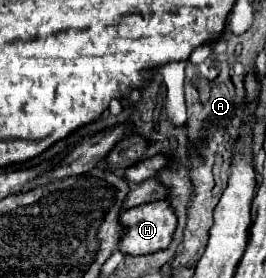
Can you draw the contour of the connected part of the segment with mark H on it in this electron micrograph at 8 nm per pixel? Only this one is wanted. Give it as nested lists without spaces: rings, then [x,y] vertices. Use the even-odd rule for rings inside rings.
[[[154,201],[154,203],[148,203],[146,207],[134,207],[126,213],[122,213],[118,223],[120,223],[120,227],[122,225],[126,227],[124,235],[120,237],[118,251],[124,255],[130,255],[130,257],[136,257],[136,255],[148,255],[148,253],[166,249],[170,245],[170,239],[174,235],[174,227],[176,227],[176,215],[174,215],[174,211],[170,211],[170,207],[166,207],[166,203]]]

